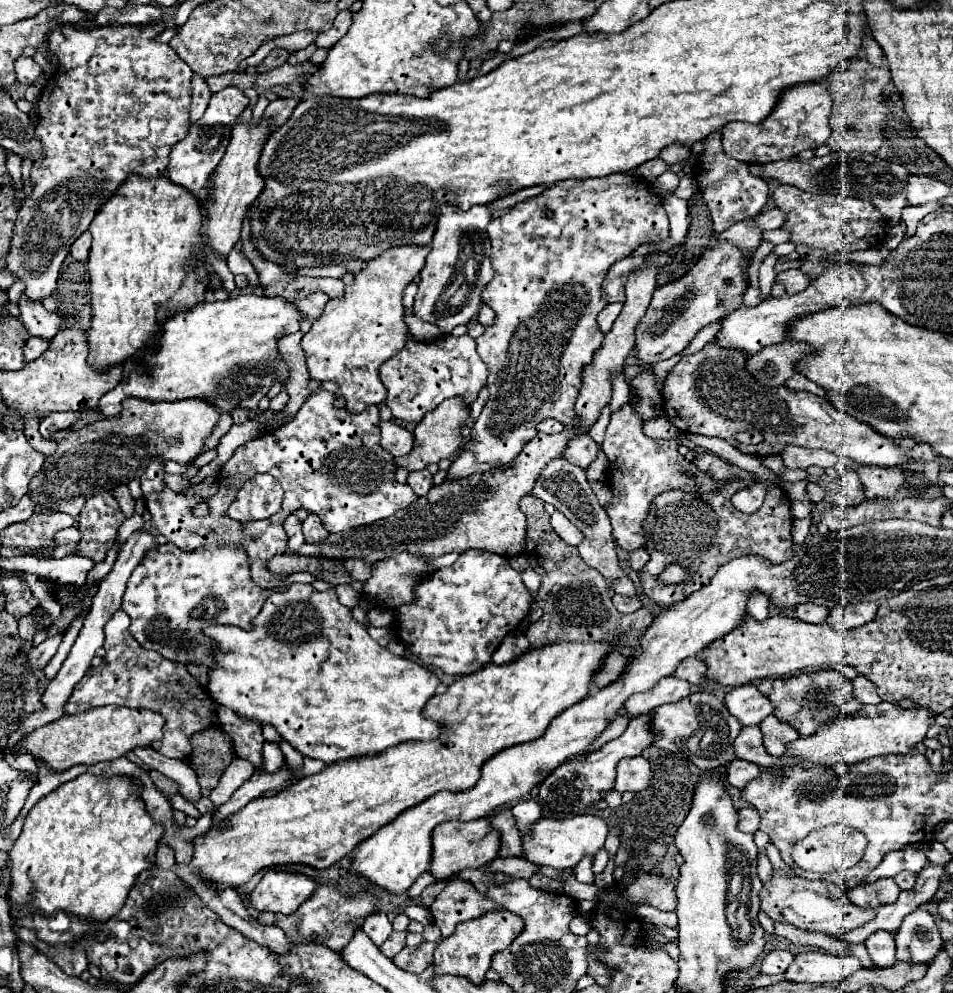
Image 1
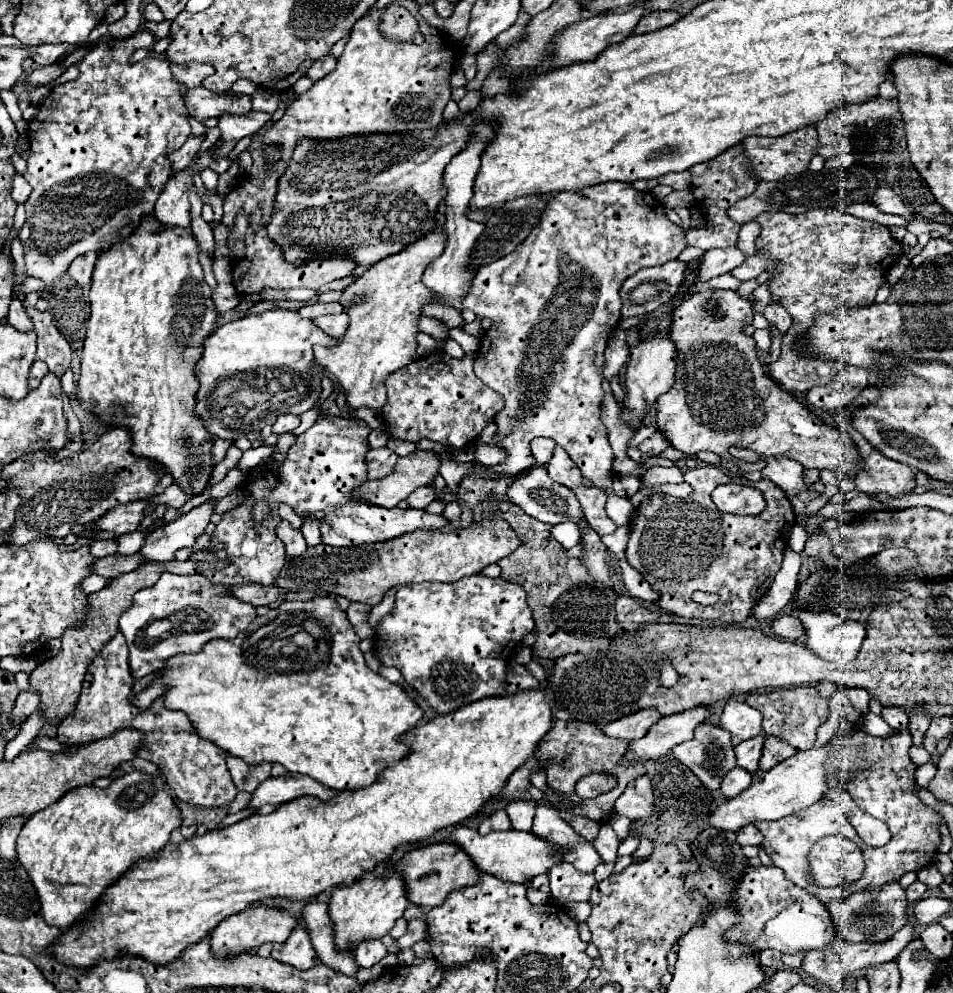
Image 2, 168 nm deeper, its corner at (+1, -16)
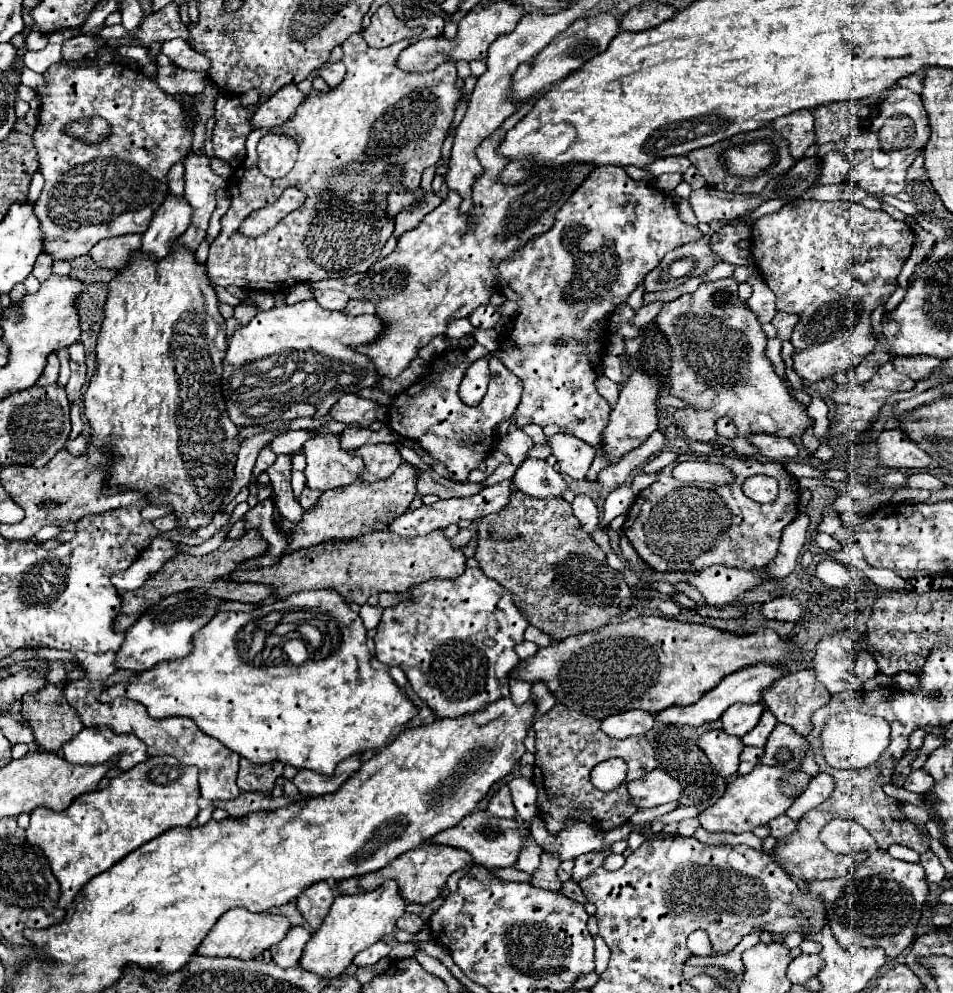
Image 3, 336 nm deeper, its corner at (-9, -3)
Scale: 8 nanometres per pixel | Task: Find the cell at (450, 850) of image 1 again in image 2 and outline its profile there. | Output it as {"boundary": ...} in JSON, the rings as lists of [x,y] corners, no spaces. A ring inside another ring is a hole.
{"boundary":[[[428,844],[428,846],[414,848],[396,862],[396,868],[400,878],[404,880],[408,900],[426,910],[442,904],[442,900],[446,900],[446,896],[454,888],[470,886],[480,876],[474,862],[454,844]]]}

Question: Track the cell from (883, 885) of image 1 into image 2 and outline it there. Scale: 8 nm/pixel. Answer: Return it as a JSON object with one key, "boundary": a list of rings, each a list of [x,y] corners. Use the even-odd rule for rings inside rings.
{"boundary":[[[898,882],[884,884],[880,890],[854,892],[842,900],[826,904],[836,926],[836,938],[844,942],[886,942],[908,922],[908,900]],[[906,904],[906,912],[904,912]]]}

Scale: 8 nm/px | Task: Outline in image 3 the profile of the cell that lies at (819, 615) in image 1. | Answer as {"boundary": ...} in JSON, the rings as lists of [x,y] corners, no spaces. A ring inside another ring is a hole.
{"boundary":[[[778,597],[774,601],[768,601],[760,607],[760,611],[774,621],[798,621],[802,617],[802,609],[800,609],[800,601],[794,597]]]}

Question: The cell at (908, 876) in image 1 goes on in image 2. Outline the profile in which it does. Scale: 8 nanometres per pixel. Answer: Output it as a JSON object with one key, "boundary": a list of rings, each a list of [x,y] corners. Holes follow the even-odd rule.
{"boundary":[[[916,880],[914,884],[910,884],[908,888],[906,888],[906,896],[908,896],[908,902],[910,904],[914,904],[914,902],[918,902],[924,894],[926,894],[926,884],[922,884],[920,880]]]}

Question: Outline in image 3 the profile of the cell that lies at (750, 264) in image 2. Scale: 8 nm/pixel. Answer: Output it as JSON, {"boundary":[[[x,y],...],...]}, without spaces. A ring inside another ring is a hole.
{"boundary":[[[720,263],[720,265],[716,265],[716,267],[706,275],[704,281],[714,281],[714,279],[730,277],[732,273],[734,273],[734,265],[732,265],[732,263]]]}

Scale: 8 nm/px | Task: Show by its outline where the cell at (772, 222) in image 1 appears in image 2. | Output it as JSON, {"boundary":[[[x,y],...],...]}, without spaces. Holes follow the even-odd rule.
{"boundary":[[[736,246],[722,248],[722,250],[710,250],[702,256],[702,260],[698,264],[696,282],[708,282],[710,278],[728,274],[734,268],[738,268],[744,260],[746,260],[744,254]]]}

